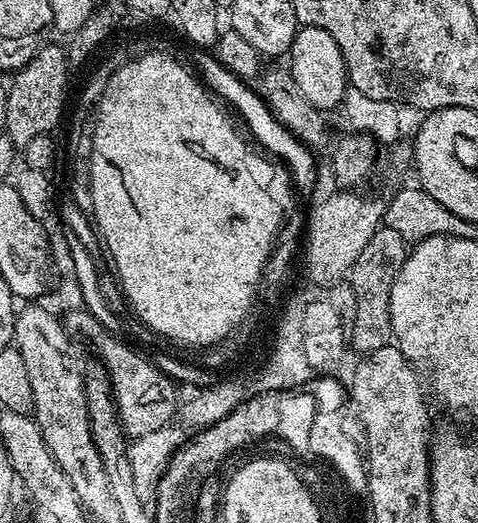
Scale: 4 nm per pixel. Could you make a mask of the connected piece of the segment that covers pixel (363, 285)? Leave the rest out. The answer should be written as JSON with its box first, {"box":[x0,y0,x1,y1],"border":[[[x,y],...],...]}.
{"box":[350,225,410,356],"border":[[[381,225],[370,243],[362,248],[358,260],[354,260],[350,271],[350,283],[356,301],[355,318],[352,324],[350,339],[351,349],[357,350],[357,355],[363,356],[378,348],[389,345],[393,341],[391,326],[391,288],[394,287],[395,277],[398,276],[403,262],[407,260],[410,246],[393,228]]]}

